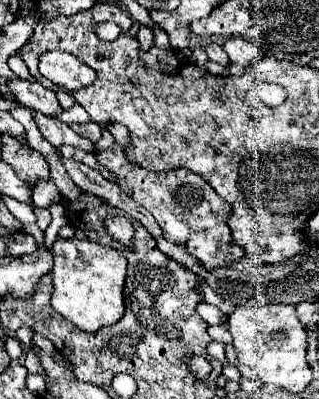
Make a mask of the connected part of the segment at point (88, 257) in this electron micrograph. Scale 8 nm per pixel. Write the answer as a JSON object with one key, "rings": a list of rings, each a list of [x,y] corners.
{"rings":[[[58,239],[52,245],[52,307],[78,329],[94,333],[100,327],[120,321],[124,315],[124,277],[126,277],[126,259],[120,251],[112,247],[98,245],[88,239]]]}

